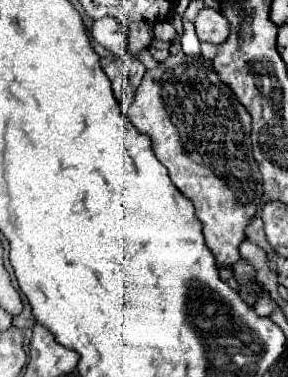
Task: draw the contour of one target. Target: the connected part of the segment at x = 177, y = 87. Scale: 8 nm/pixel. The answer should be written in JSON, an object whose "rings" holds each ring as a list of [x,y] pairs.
{"rings":[[[172,45],[166,61],[154,69],[146,69],[126,113],[134,127],[152,139],[152,149],[158,161],[168,169],[172,183],[192,201],[196,217],[202,221],[204,241],[214,253],[218,265],[232,267],[232,263],[240,259],[238,247],[246,239],[244,229],[256,213],[256,205],[262,195],[262,175],[252,157],[250,115],[246,107],[236,99],[232,89],[222,83],[210,61],[190,59],[182,53],[180,45]]]}

